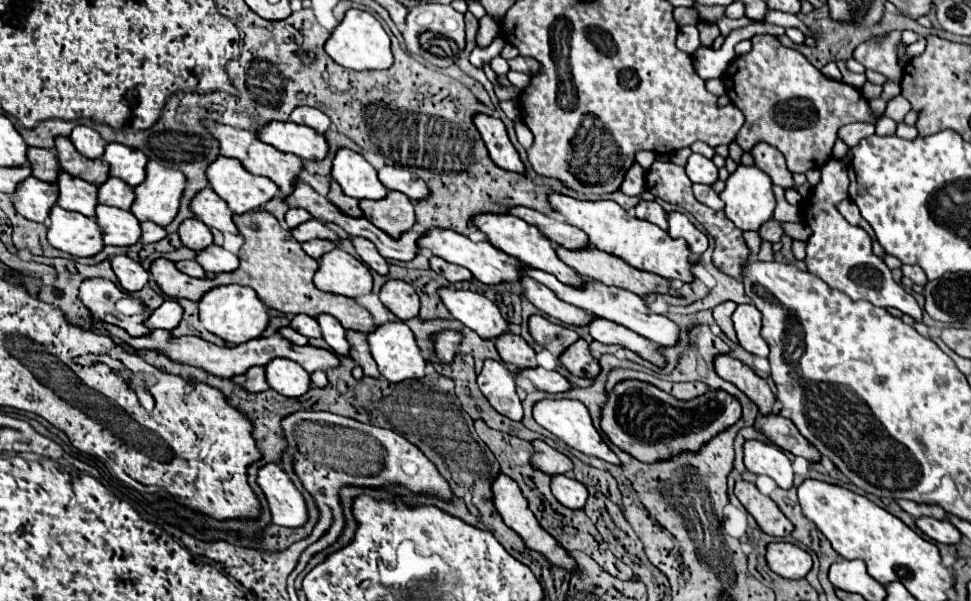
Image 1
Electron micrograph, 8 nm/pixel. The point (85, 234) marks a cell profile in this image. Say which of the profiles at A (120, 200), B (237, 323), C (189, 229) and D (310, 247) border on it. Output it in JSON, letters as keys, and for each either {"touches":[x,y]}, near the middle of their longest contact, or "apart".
{"A":"apart","B":"apart","C":"apart","D":"apart"}

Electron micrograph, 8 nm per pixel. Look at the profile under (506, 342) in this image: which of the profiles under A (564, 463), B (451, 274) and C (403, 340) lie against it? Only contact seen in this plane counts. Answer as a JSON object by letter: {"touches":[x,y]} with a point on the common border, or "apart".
{"A":"apart","B":"apart","C":"apart"}

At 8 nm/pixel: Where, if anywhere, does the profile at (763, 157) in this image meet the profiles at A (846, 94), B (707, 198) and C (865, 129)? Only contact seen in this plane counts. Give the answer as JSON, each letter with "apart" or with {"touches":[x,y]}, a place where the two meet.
{"A":{"touches":[778,150]},"B":"apart","C":"apart"}

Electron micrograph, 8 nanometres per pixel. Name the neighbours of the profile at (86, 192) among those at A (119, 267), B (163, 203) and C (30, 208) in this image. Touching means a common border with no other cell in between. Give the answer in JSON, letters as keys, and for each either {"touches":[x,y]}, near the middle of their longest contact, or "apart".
{"A":"apart","B":"apart","C":{"touches":[58,192]}}

